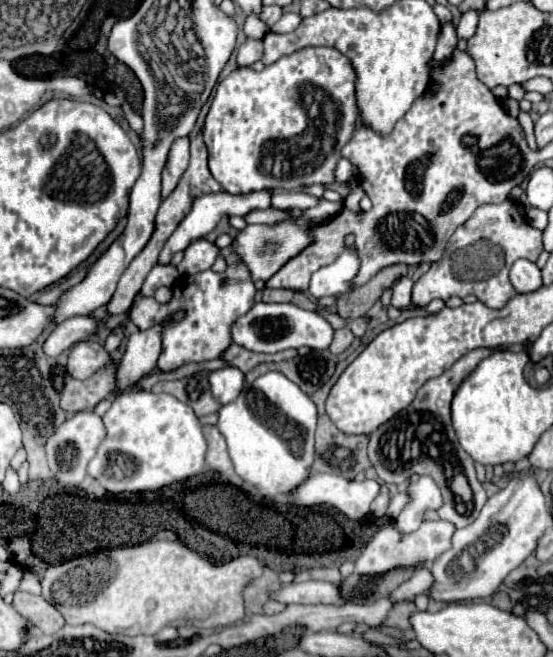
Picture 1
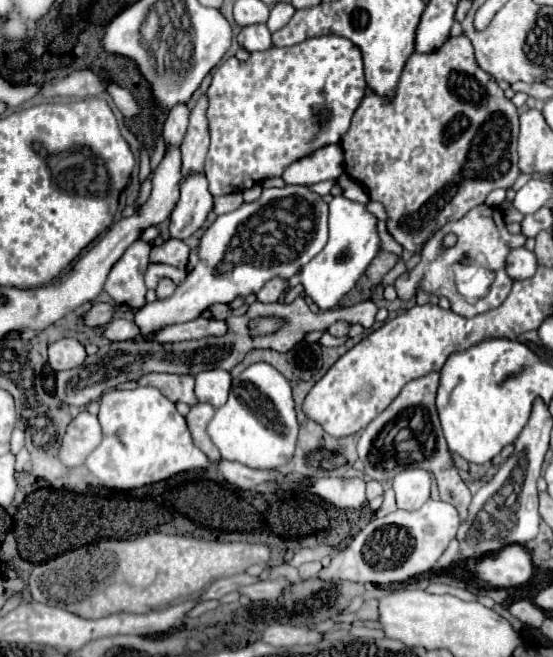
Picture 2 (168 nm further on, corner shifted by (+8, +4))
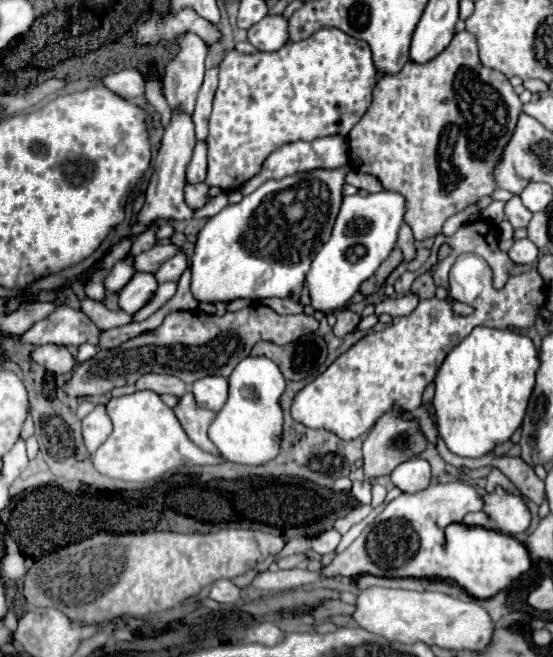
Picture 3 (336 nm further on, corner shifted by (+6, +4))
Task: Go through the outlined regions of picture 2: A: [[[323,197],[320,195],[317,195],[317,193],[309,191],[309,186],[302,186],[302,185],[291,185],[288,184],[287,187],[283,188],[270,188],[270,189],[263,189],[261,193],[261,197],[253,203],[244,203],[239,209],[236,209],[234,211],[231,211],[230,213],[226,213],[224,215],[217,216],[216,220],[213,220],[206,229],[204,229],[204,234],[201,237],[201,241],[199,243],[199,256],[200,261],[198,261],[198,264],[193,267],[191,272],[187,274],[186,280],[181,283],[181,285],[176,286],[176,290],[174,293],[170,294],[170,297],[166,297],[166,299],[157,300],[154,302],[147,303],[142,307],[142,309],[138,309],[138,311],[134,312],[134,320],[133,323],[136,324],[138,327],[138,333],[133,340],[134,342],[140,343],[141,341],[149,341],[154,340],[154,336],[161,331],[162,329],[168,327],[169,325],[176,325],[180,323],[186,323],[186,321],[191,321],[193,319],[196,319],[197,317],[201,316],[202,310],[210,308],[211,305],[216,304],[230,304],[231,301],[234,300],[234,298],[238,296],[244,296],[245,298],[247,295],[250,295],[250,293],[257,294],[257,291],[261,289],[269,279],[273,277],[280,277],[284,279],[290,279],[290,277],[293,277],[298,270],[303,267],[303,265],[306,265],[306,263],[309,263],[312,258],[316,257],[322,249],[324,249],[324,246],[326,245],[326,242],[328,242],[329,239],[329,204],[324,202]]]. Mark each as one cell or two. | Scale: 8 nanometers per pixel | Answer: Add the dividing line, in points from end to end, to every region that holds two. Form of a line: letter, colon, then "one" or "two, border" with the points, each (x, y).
A: one

